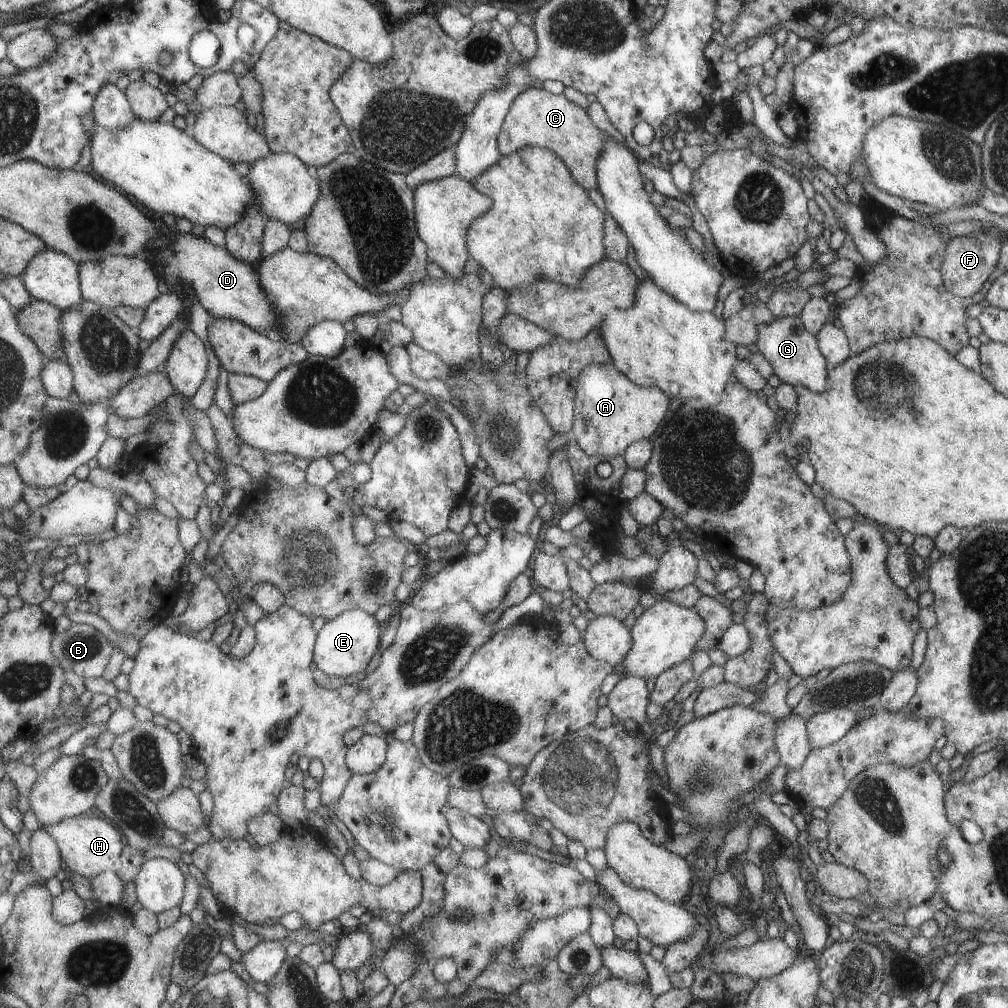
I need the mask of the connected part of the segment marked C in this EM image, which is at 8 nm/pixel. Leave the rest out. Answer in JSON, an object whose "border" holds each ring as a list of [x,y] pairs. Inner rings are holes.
{"border":[[[527,87],[510,104],[497,136],[498,151],[503,154],[521,147],[551,149],[564,161],[571,176],[584,189],[596,189],[595,163],[602,152],[599,131],[583,108],[569,102],[563,93],[554,95],[542,88]]]}

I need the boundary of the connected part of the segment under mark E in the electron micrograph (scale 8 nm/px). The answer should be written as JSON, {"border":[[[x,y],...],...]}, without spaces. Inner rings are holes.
{"border":[[[359,609],[343,611],[333,619],[324,621],[324,625],[317,632],[312,648],[312,661],[317,669],[327,676],[341,676],[357,672],[365,672],[365,667],[375,651],[378,650],[379,626],[373,615]]]}

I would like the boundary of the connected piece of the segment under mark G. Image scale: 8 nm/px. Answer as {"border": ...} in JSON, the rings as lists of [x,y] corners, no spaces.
{"border":[[[800,316],[774,317],[769,324],[762,324],[758,327],[754,344],[781,383],[792,387],[801,385],[811,392],[821,392],[826,389],[826,376],[829,370],[826,367],[826,357],[818,348],[817,336],[804,327]]]}

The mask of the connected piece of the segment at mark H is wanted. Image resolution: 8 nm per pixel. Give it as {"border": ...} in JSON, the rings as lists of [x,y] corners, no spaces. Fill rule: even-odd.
{"border":[[[83,814],[79,817],[63,819],[56,825],[45,825],[45,828],[59,843],[64,870],[67,873],[79,873],[91,879],[107,871],[119,870],[122,852],[127,842],[123,833],[109,819],[92,818],[89,814]]]}

